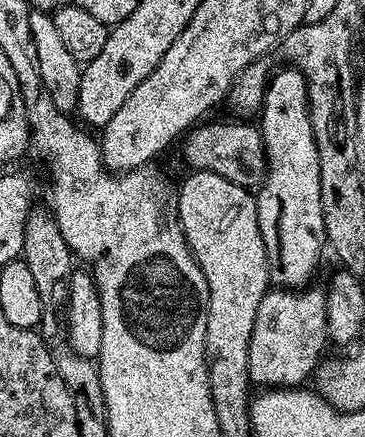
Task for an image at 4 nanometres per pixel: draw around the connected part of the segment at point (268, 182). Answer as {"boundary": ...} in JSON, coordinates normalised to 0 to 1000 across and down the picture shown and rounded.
{"boundary":[[[775,149],[775,160],[753,158],[742,167],[737,188],[729,190],[729,217],[718,224],[718,247],[712,254],[712,295],[718,318],[723,320],[723,339],[729,341],[729,403],[718,410],[701,435],[707,455],[707,501],[712,503],[712,540],[723,549],[723,568],[734,586],[734,613],[740,616],[740,643],[762,659],[827,659],[841,652],[838,645],[871,618],[871,597],[882,590],[882,563],[896,561],[893,524],[888,522],[888,485],[877,476],[877,348],[866,339],[866,311],[855,302],[855,275],[849,272],[849,222],[844,220],[844,201],[838,199],[838,178],[819,160],[808,160],[803,151]]]}

